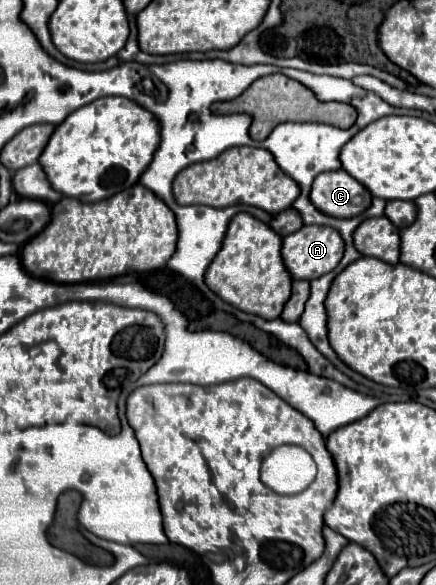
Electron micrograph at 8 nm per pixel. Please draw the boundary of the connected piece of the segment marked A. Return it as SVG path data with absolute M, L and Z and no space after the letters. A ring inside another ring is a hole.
M303 225L299 231L295 231L293 235L287 235L283 239L281 257L283 257L283 263L287 265L287 271L291 273L291 279L313 281L337 267L337 263L343 257L343 239L331 227Z

